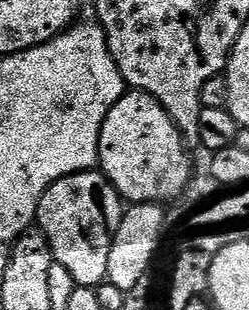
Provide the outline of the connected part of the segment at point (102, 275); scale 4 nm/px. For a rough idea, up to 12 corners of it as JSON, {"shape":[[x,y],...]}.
{"shape":[[91,169],[55,183],[35,222],[78,286],[107,279],[123,199]]}

